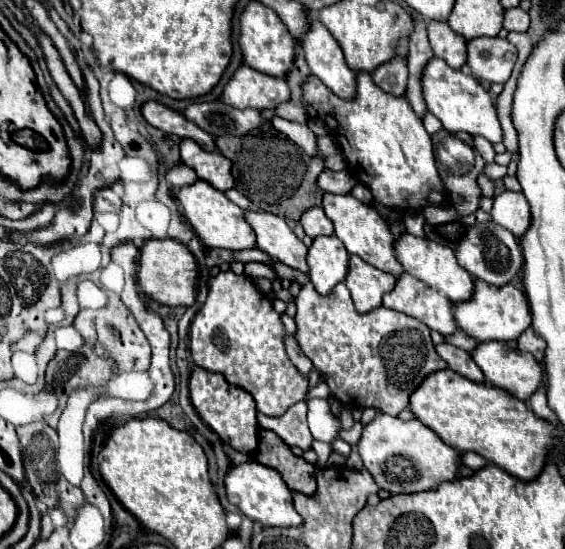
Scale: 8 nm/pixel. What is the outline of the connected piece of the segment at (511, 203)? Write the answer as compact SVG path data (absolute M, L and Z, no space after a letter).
M505 189L503 193L493 197L491 217L495 223L499 223L501 227L509 229L515 237L519 237L529 227L529 219L531 219L529 203L523 197L523 193Z

